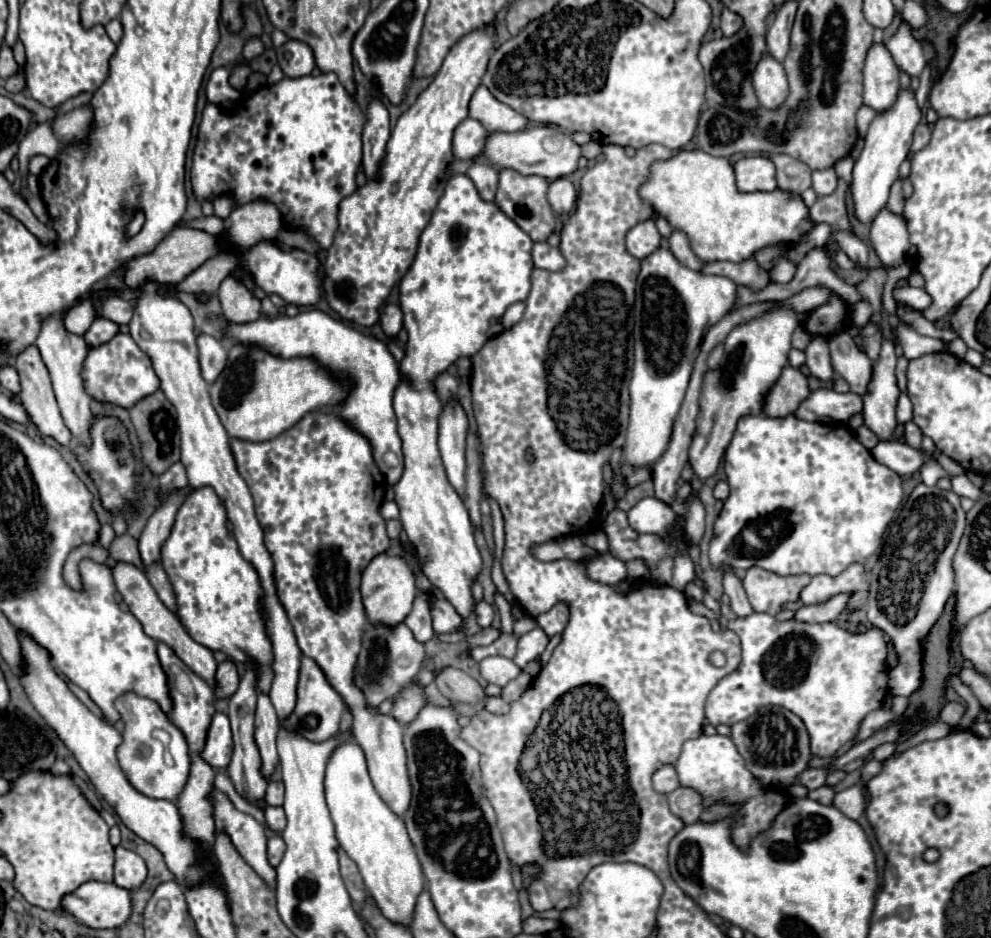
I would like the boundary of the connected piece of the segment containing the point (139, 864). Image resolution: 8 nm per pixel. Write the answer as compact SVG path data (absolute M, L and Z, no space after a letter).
M116 846L116 868L114 884L126 890L138 890L146 880L146 862L132 850Z

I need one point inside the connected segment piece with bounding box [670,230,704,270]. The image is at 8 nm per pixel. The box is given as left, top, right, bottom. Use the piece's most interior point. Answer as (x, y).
(679, 244)

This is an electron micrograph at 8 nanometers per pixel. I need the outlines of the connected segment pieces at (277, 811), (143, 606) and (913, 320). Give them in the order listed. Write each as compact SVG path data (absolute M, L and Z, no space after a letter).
M266 806L264 814L266 814L266 822L268 822L268 826L270 826L274 832L280 834L280 832L286 828L286 814L284 814L284 808L282 808L282 806L278 806L278 808L274 808L274 806Z
M118 562L118 564L112 568L112 574L114 574L114 582L116 582L118 592L122 594L124 602L126 602L128 608L130 608L130 612L142 622L144 632L146 632L150 638L168 644L168 646L176 652L176 656L178 656L192 672L196 672L196 674L198 674L200 678L204 678L210 686L214 686L214 684L216 684L214 676L216 676L218 664L216 664L216 660L214 660L212 650L206 648L206 646L202 646L202 644L198 644L198 642L194 642L194 640L190 638L190 634L188 634L188 632L184 630L184 626L180 624L178 616L176 616L174 612L170 612L170 610L162 604L162 600L158 600L158 594L154 592L154 588L150 588L150 582L146 580L146 574L144 574L142 570L138 570L136 566L132 566L132 564L122 564L122 562Z
M898 304L898 308L896 308L896 316L898 316L898 320L900 320L900 322L910 324L910 326L912 326L918 334L922 334L922 336L942 338L942 340L946 340L946 342L950 342L950 340L954 340L954 338L956 338L956 334L954 334L952 330L938 330L938 328L934 326L934 322L926 320L926 318L922 316L922 312L912 310L910 306Z

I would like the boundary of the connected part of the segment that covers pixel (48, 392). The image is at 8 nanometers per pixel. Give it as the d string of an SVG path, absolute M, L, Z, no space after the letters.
M32 344L28 346L24 352L20 352L16 356L16 362L14 362L18 374L20 374L20 382L22 382L22 392L20 392L20 398L22 398L22 404L26 408L26 412L30 414L30 418L34 420L34 424L38 426L38 430L44 434L44 436L52 436L56 438L60 444L64 446L70 446L70 430L66 428L60 412L58 412L58 404L56 404L56 398L54 398L54 392L52 392L52 384L50 384L50 374L48 374L48 368L38 352L38 348Z

